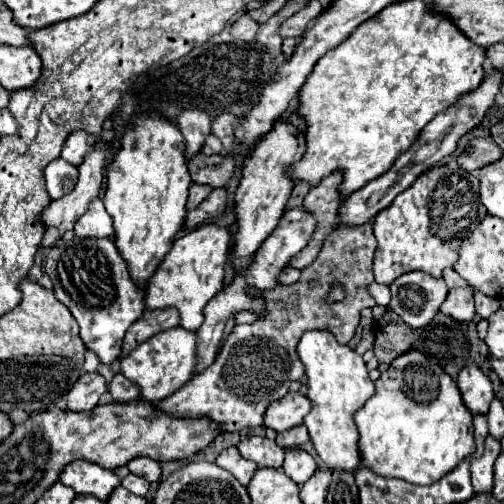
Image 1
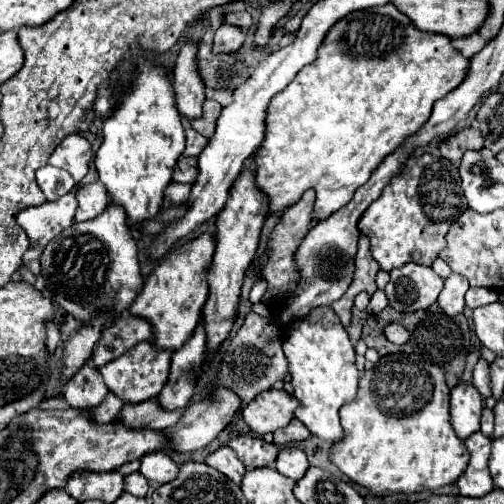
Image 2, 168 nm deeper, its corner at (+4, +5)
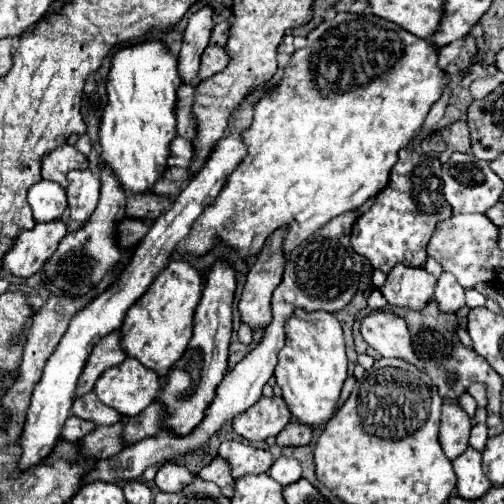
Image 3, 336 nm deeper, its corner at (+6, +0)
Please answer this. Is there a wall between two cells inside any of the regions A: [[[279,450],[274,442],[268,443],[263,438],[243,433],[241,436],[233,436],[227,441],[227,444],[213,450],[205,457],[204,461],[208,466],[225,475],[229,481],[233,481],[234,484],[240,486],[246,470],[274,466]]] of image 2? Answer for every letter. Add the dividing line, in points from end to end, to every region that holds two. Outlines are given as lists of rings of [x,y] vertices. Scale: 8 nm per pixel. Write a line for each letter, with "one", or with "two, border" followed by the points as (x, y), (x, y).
A: two, border (227, 444), (237, 457), (246, 469)

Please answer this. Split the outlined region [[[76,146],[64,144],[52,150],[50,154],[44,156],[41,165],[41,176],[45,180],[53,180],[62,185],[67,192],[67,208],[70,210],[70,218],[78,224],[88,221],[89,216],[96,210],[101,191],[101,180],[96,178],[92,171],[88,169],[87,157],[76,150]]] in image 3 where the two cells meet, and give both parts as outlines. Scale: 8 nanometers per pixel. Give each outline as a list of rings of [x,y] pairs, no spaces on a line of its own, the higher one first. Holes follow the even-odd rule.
[[[64,144],[44,156],[41,165],[41,176],[45,180],[53,180],[65,189],[69,185],[67,175],[71,170],[87,170],[87,157],[76,150],[76,146]]]
[[[90,169],[71,170],[67,178],[67,208],[70,210],[70,218],[84,225],[98,206],[101,180],[96,178]]]

